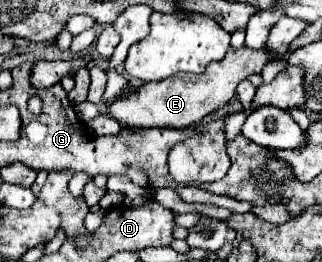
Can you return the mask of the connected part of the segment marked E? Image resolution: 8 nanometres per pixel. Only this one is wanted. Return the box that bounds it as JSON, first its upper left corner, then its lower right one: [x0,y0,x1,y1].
[107,48,271,128]

